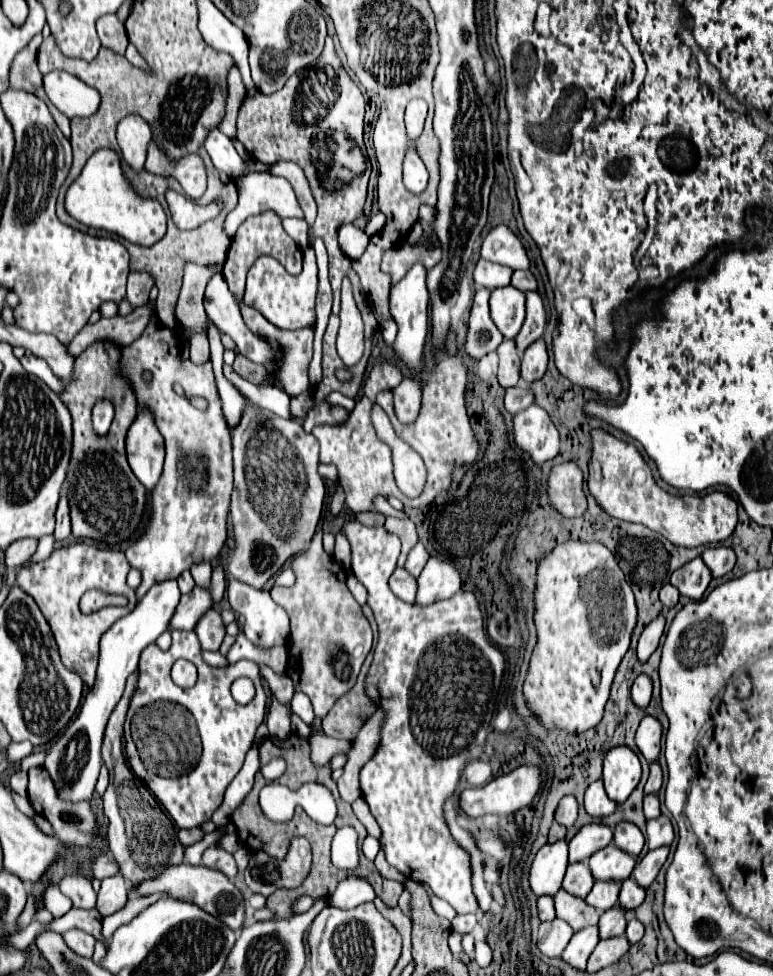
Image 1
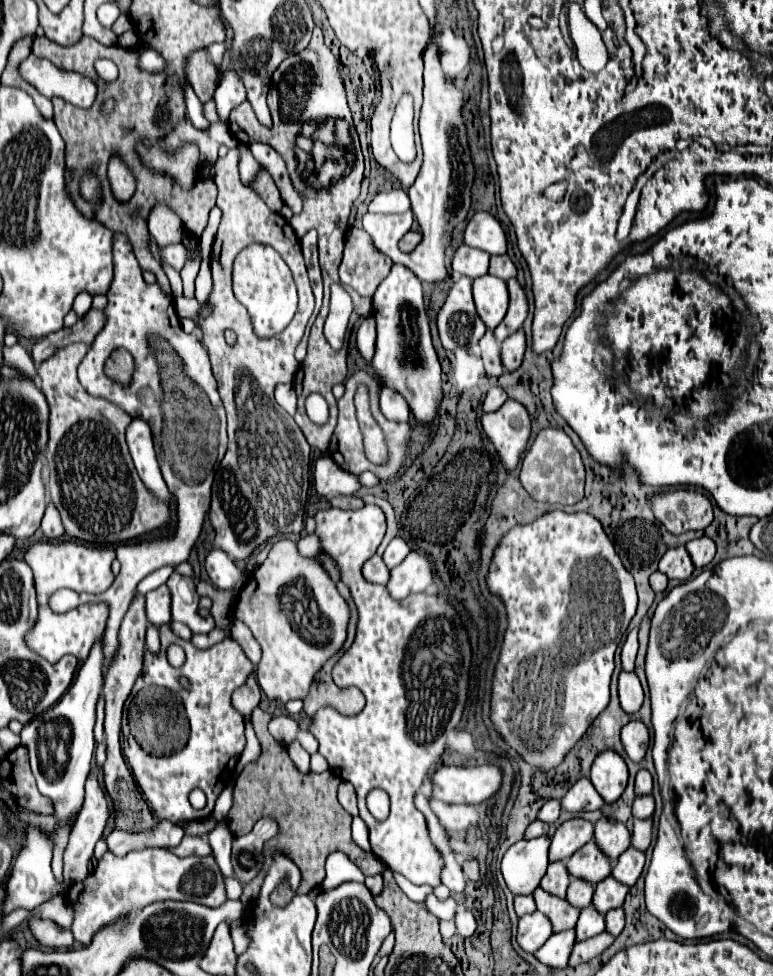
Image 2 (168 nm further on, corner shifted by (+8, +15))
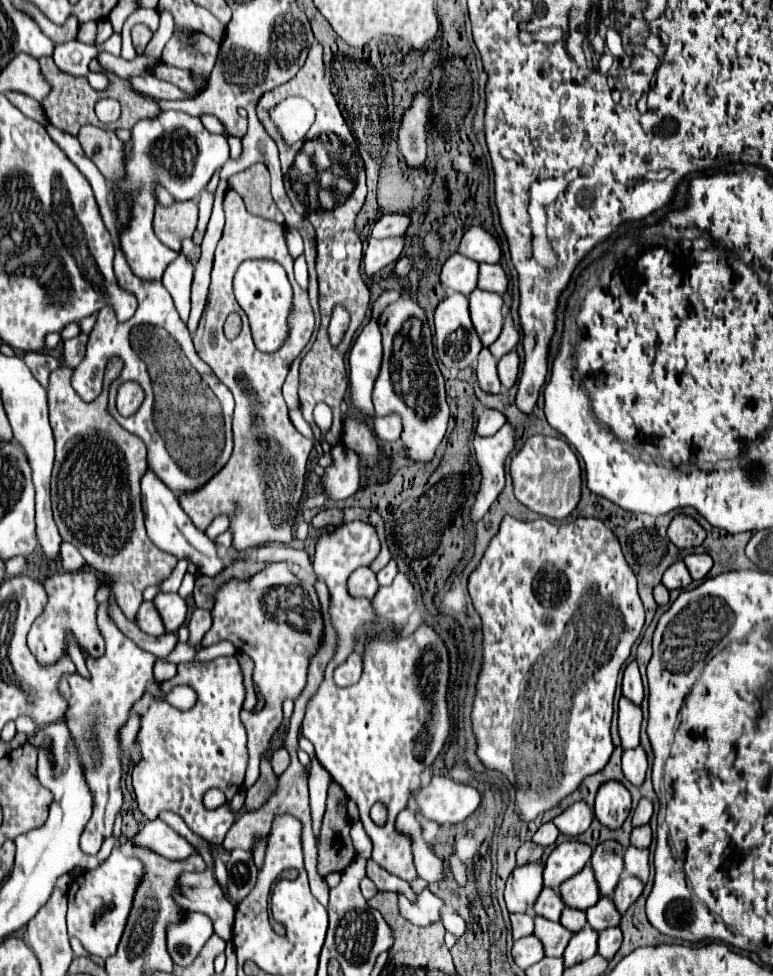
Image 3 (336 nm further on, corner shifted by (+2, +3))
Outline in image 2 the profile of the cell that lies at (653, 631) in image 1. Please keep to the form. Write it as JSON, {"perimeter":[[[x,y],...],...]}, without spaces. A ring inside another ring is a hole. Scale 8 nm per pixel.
{"perimeter":[[[638,628],[630,630],[624,648],[622,648],[622,670],[632,672],[634,670],[634,660],[636,660],[636,652],[638,652]]]}

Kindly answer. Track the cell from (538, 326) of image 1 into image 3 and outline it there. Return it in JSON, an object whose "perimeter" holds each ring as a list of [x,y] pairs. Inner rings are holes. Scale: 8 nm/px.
{"perimeter":[[[506,314],[504,324],[502,324],[502,334],[498,336],[498,340],[494,344],[488,346],[488,350],[496,360],[500,360],[504,354],[514,350],[514,346],[518,344],[518,338],[520,338],[520,332],[514,328],[510,314]]]}

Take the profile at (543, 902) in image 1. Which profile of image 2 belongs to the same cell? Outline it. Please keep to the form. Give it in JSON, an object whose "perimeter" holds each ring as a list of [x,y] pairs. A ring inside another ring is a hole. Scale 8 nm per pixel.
{"perimeter":[[[532,894],[530,896],[516,896],[514,908],[516,908],[518,916],[524,916],[524,914],[530,914],[530,912],[536,910],[536,902],[532,900]]]}

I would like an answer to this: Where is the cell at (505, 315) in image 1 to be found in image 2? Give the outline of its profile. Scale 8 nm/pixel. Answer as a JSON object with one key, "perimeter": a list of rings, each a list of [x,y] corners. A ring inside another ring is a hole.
{"perimeter":[[[480,276],[472,284],[474,302],[478,316],[484,320],[484,324],[494,330],[500,320],[504,320],[504,312],[508,312],[508,286],[504,280],[496,276]]]}

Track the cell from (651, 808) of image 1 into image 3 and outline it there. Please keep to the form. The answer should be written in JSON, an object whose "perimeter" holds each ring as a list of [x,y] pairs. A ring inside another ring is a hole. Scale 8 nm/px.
{"perimeter":[[[640,826],[640,828],[634,828],[632,834],[630,834],[630,844],[636,846],[636,848],[648,848],[652,842],[652,830],[650,826]]]}

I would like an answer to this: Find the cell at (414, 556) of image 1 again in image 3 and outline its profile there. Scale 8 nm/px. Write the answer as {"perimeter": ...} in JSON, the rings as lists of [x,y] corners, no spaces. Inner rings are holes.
{"perimeter":[[[390,560],[388,564],[386,564],[386,568],[382,568],[378,574],[376,574],[376,580],[378,580],[378,584],[380,586],[388,586],[392,580],[394,580],[394,576],[398,574],[398,568],[396,568],[396,562],[394,560]]]}

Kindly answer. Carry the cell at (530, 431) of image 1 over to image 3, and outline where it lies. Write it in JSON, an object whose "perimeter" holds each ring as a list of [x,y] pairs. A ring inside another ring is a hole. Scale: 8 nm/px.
{"perimeter":[[[510,424],[502,426],[496,434],[480,438],[474,436],[472,448],[476,456],[476,464],[480,468],[480,486],[476,490],[476,500],[470,508],[470,520],[478,522],[498,494],[504,488],[504,460],[514,450],[516,434]]]}

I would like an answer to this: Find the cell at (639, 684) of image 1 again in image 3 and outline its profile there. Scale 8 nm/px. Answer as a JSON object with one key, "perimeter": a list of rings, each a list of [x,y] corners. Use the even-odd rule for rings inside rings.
{"perimeter":[[[622,696],[620,712],[618,712],[618,734],[620,734],[624,750],[636,748],[640,744],[640,722],[642,722],[640,706],[630,704],[630,700]]]}

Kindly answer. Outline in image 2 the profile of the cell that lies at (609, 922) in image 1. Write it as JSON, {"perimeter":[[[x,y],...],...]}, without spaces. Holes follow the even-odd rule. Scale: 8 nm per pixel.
{"perimeter":[[[590,904],[580,912],[580,918],[576,924],[576,942],[592,938],[600,932],[604,932],[604,916],[600,916],[600,912],[596,912],[596,908],[592,908]]]}

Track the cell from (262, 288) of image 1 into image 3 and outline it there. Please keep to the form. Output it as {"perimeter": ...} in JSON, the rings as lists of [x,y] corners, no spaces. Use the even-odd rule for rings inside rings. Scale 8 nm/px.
{"perimeter":[[[246,260],[246,264],[242,264],[236,272],[234,294],[238,304],[250,318],[252,336],[258,350],[262,352],[278,350],[288,336],[286,318],[292,306],[292,286],[286,278],[284,268],[274,260]]]}

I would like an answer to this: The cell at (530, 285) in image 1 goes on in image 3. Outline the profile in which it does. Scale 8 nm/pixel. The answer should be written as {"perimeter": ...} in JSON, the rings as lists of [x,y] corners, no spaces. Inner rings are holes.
{"perimeter":[[[482,262],[480,270],[478,270],[478,288],[496,292],[496,294],[504,294],[508,288],[508,278],[506,278],[502,266]]]}

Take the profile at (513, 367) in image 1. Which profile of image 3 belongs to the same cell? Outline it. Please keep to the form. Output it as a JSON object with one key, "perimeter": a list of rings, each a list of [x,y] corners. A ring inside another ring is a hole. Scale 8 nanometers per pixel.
{"perimeter":[[[488,348],[480,350],[478,356],[478,366],[476,366],[476,376],[478,384],[486,394],[498,394],[502,390],[498,372],[496,372],[496,358],[488,352]]]}

